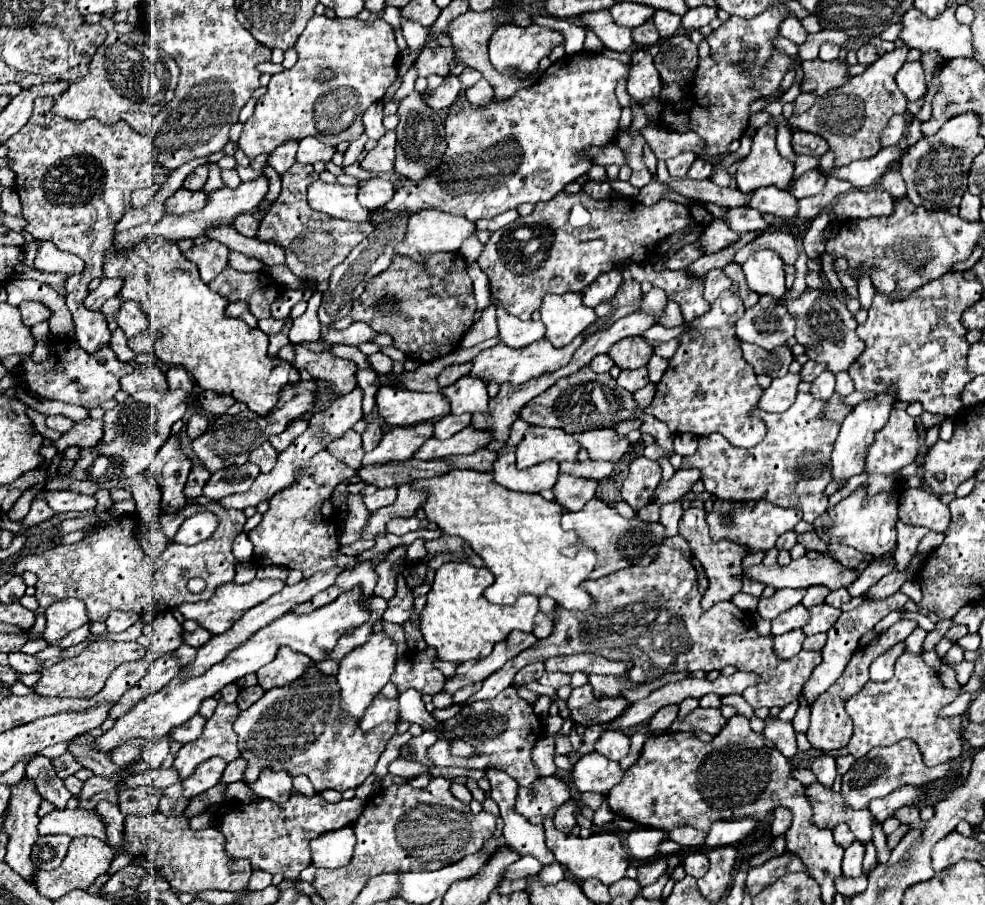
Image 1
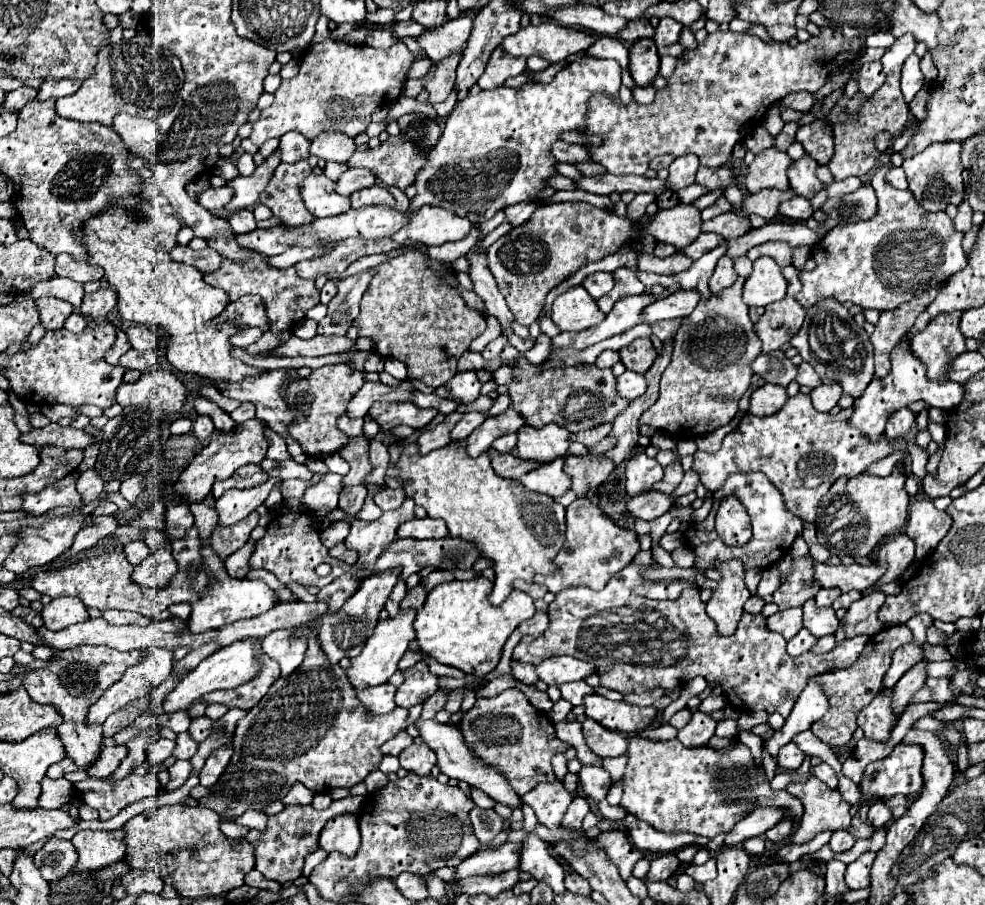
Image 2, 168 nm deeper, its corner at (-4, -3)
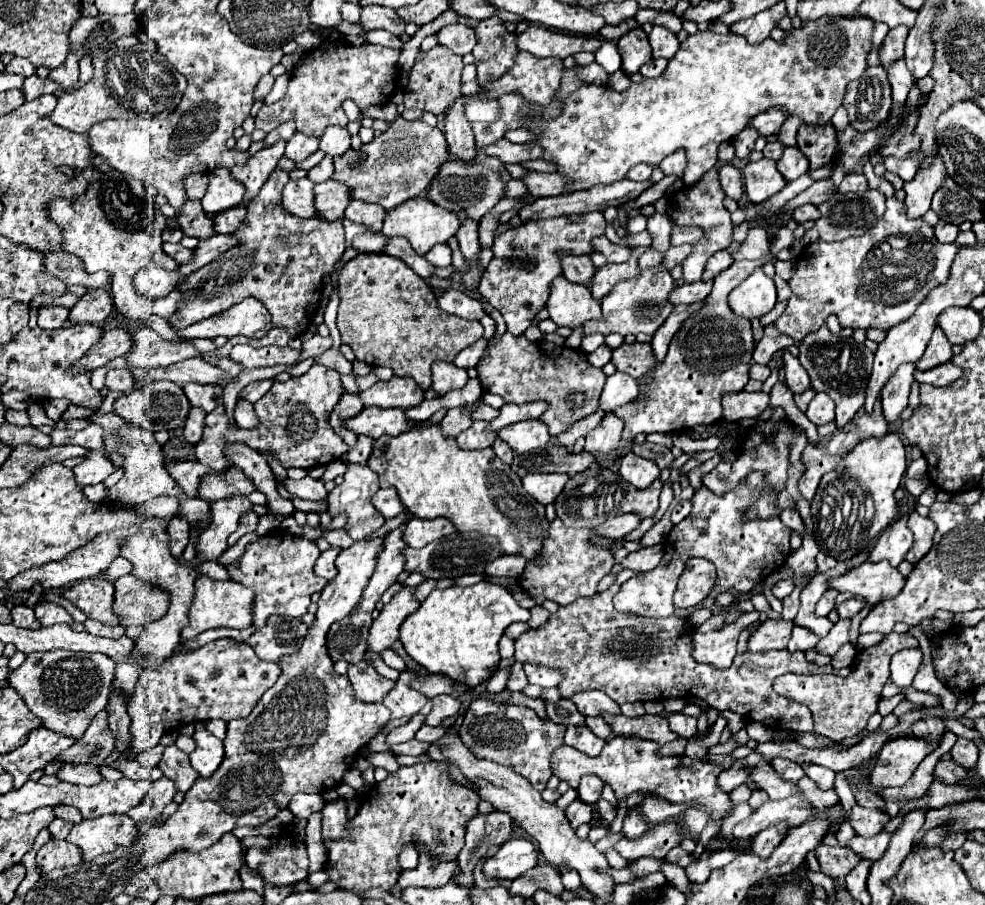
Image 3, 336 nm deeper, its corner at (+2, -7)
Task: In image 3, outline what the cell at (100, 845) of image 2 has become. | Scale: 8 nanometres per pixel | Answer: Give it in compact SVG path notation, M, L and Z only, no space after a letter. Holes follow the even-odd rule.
M103 815L75 823L67 841L83 851L85 861L91 861L115 847L129 847L135 837L137 827L127 815Z

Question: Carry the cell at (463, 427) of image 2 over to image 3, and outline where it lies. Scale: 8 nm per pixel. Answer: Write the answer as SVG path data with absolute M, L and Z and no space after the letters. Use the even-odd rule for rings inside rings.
M475 421L467 431L457 435L457 443L461 449L485 449L491 447L497 439L495 431L489 431L487 421Z

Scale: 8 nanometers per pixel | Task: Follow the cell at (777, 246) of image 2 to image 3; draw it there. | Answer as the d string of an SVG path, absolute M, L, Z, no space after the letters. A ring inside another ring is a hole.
M753 227L747 233L747 239L743 241L743 245L739 245L739 249L733 253L735 261L741 259L759 259L769 251L769 243L767 243L767 233L763 227Z

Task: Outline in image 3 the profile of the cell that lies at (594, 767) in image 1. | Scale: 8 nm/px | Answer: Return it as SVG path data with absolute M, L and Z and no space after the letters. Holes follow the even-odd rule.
M585 775L585 777L581 779L579 789L577 789L579 799L585 801L585 803L591 803L591 805L597 803L599 797L601 797L603 785L605 785L605 783L603 783L599 777L595 777L595 775Z

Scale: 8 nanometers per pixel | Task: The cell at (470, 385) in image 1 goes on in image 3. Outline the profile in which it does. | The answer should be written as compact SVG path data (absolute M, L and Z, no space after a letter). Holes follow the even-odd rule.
M435 361L431 365L431 373L433 373L433 389L441 395L445 395L451 389L459 389L467 383L467 369L457 367L455 363L447 363L447 361Z

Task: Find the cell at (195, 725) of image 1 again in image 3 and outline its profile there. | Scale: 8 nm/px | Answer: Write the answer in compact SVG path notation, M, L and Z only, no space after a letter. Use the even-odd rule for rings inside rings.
M171 745L171 747L167 747L163 751L159 767L161 767L161 771L163 771L165 777L175 779L175 787L181 793L187 793L189 787L199 777L199 773L189 763L189 755L183 753L181 749L177 749L177 745Z

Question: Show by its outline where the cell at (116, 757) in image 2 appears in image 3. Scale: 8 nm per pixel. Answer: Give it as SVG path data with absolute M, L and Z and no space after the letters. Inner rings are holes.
M65 763L63 767L59 767L59 771L55 773L61 781L65 783L75 783L75 785L93 785L103 781L97 767L91 765L73 765L73 763Z

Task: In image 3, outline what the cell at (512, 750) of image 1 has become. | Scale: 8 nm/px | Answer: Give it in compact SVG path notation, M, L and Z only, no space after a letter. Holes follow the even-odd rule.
M487 699L471 701L467 715L459 727L459 737L463 739L465 747L475 753L475 757L513 767L513 771L519 771L519 775L523 775L537 791L543 791L547 787L547 781L551 777L549 759L553 755L553 749L563 745L563 735L565 727L539 719L537 713L529 707L497 705L487 703Z

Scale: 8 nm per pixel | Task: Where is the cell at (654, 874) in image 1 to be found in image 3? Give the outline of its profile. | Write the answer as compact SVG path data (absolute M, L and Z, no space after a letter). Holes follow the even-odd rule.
M679 845L679 847L675 847L675 849L671 849L671 851L667 853L667 859L665 859L663 863L677 863L677 865L681 865L681 867L687 867L691 861L693 861L693 855L687 853L687 851Z

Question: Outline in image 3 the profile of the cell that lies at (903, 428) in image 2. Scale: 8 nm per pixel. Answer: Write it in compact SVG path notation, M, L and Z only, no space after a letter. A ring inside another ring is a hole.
M903 363L895 375L887 381L887 385L881 391L881 405L883 405L883 415L887 423L893 423L899 419L901 411L907 407L907 397L909 389L913 383L913 363Z

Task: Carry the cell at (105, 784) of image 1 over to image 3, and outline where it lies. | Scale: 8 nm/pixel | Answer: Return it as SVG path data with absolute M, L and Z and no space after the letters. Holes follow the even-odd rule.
M217 639L197 651L173 655L159 667L143 667L127 707L133 735L129 753L137 757L141 751L157 747L165 733L189 723L247 717L261 695L273 687L279 673L277 663L261 661L247 643L235 643L233 639Z

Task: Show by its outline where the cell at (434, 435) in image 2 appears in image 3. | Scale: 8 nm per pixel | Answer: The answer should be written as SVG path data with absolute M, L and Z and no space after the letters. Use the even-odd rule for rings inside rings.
M457 407L457 409L449 409L449 413L443 417L441 429L443 429L443 435L457 437L461 431L469 429L471 423L473 423L471 409L469 407Z

